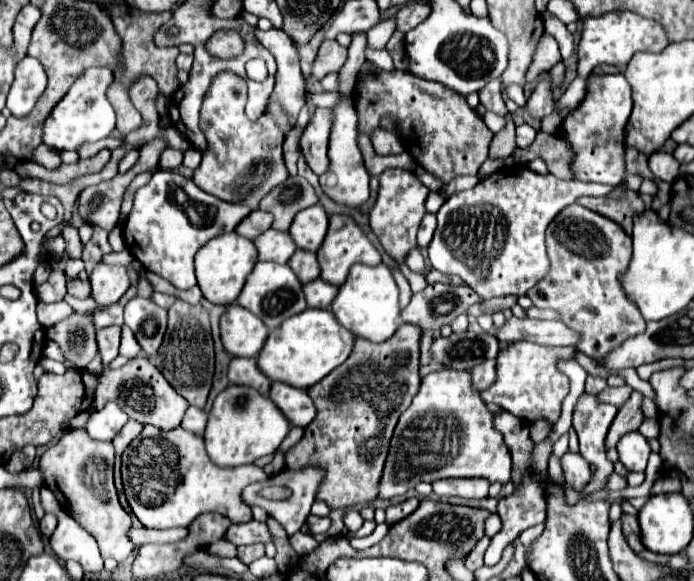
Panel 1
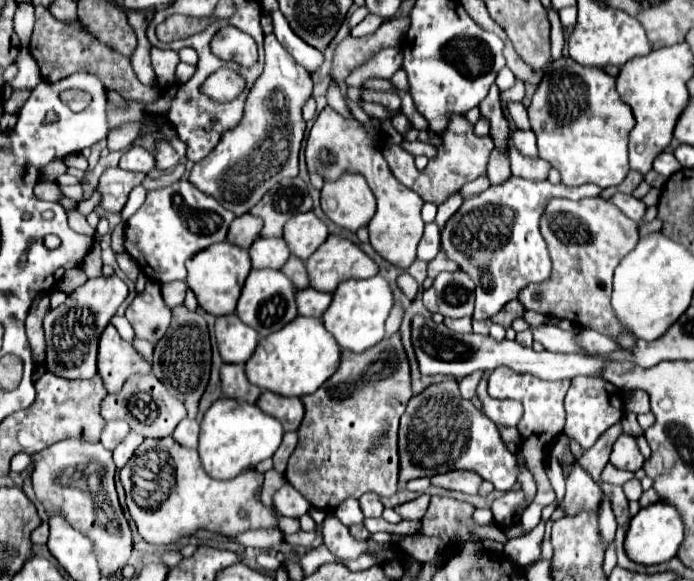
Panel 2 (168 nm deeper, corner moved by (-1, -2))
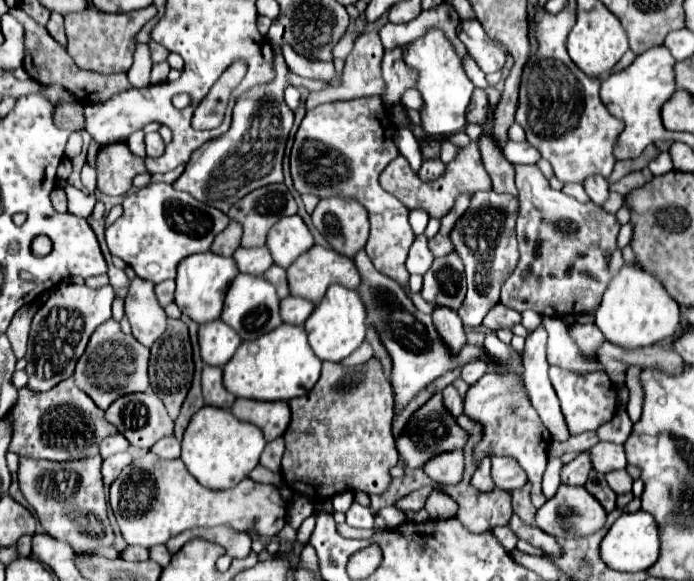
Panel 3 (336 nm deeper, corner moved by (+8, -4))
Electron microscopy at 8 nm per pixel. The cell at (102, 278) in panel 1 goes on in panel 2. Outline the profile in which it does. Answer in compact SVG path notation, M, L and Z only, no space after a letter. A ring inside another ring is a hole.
M97 277L89 279L85 285L77 287L63 305L57 309L51 309L45 315L43 327L45 327L45 341L47 341L47 371L65 377L65 379L91 379L97 373L97 343L111 321L111 317L117 313L119 305L127 299L129 291L127 285L117 277Z

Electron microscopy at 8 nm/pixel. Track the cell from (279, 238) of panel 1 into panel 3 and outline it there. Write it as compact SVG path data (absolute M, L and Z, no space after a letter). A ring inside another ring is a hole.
M238 247L232 257L240 273L250 273L250 275L262 275L274 263L266 247L250 247L250 249Z

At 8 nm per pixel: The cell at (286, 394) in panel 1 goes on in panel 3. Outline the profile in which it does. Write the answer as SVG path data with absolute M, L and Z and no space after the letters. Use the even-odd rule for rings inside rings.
M236 399L232 405L232 413L240 421L248 421L260 427L266 441L282 437L290 423L290 407L286 401Z

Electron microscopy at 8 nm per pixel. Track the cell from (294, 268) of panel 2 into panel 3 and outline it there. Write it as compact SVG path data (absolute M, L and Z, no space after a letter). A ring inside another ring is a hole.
M272 265L266 273L264 273L264 279L270 281L274 287L276 287L276 293L280 299L288 297L290 295L290 289L288 289L288 281L286 281L286 271L278 265Z

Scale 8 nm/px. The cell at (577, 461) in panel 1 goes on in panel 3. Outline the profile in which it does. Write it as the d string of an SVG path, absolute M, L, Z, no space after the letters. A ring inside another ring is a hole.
M560 485L558 493L538 509L536 525L544 533L558 537L558 539L568 539L568 537L580 539L580 537L588 537L588 535L596 533L598 529L602 529L606 523L606 515L608 513L604 511L604 507L584 487Z

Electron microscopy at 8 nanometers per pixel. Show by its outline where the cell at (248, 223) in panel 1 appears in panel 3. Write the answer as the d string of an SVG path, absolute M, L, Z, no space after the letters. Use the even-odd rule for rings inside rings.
M230 221L230 225L216 235L210 251L230 257L240 247L240 237L242 237L242 225L238 225L236 221Z

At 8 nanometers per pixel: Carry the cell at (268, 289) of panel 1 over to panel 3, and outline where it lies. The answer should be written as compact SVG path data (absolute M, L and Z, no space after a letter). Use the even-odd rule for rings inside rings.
M238 273L236 279L232 281L232 285L226 291L224 311L222 311L220 319L226 325L230 325L240 335L242 341L254 341L260 335L270 333L272 329L282 325L282 319L280 319L280 313L278 313L278 295L276 295L274 285L270 285L264 277Z

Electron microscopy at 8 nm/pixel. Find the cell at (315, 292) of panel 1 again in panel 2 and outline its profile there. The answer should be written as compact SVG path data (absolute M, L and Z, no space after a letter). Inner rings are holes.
M313 287L301 289L295 295L295 301L299 303L299 315L305 315L305 317L321 317L331 305L331 299L333 299L331 293L317 291Z

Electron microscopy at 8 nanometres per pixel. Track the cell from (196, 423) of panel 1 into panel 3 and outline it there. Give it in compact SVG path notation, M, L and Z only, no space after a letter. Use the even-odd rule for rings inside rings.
M170 435L170 437L164 437L158 443L154 443L150 451L154 455L158 455L160 459L176 459L176 457L180 457L180 441L174 435Z

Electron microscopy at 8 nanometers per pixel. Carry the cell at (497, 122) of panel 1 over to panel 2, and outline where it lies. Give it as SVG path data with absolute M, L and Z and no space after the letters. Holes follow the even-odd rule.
M509 145L507 155L511 159L511 173L523 179L547 179L547 173L551 169L551 165L543 159L531 159L531 157L523 157L513 145Z

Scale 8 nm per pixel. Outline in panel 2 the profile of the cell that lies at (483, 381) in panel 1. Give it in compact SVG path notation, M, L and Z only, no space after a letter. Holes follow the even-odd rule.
M475 371L475 373L471 373L459 381L463 399L473 399L477 395L477 385L479 385L481 377L483 377L483 371Z

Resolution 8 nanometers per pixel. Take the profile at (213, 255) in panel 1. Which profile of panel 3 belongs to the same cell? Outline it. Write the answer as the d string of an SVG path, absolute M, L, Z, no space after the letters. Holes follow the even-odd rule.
M212 251L198 253L184 257L178 263L178 275L176 275L176 293L174 293L174 303L180 307L184 315L188 315L196 323L210 323L216 321L222 313L224 305L224 295L234 277L238 275L238 267L232 257L222 257Z

